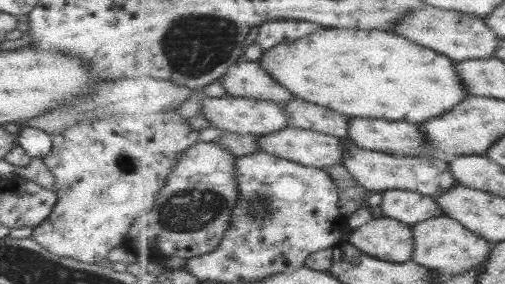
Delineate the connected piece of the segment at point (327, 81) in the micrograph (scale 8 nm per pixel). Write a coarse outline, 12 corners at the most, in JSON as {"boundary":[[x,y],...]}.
{"boundary":[[329,28],[263,51],[297,98],[420,124],[471,97],[455,60]]}

